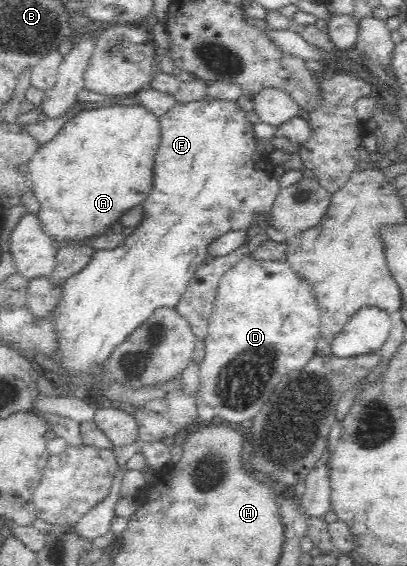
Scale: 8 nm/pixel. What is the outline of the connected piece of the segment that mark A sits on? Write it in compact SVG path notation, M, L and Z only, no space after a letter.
M142 105L99 107L78 112L58 135L41 145L27 167L30 190L38 200L39 228L57 245L90 246L90 241L112 231L120 217L146 201L154 189L154 159L161 138L159 118Z

